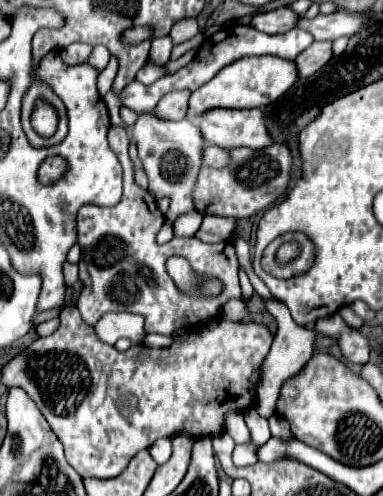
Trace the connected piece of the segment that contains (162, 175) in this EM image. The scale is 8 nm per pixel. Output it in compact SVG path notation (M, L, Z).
M142 112L132 126L132 138L138 144L138 156L144 164L144 172L148 174L148 192L154 198L168 196L172 200L166 212L166 222L172 224L178 216L192 212L194 204L190 192L200 172L200 150L204 142L198 128L190 120L156 120L152 112Z

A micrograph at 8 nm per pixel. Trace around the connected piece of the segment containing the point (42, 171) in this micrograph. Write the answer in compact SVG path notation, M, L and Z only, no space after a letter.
M52 156L40 164L38 180L40 184L54 184L56 180L60 180L60 176L64 176L64 172L66 172L66 160L62 160L60 156Z

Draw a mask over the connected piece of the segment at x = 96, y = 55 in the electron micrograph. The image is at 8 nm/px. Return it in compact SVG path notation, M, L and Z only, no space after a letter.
M94 46L92 50L92 56L90 56L90 64L94 64L98 70L102 70L106 64L108 64L108 58L110 58L110 52L104 48L104 46Z

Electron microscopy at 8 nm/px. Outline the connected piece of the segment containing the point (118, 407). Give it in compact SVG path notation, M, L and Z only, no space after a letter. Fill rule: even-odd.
M64 308L60 312L60 328L48 338L38 338L12 358L2 370L2 380L6 386L20 386L30 394L64 444L68 462L82 478L116 478L136 452L150 448L158 438L170 438L180 432L194 438L220 436L226 430L228 412L244 412L256 404L262 362L270 346L272 332L268 326L214 318L198 334L176 340L168 348L136 344L126 352L118 352L96 338L94 328L82 322L76 308Z

